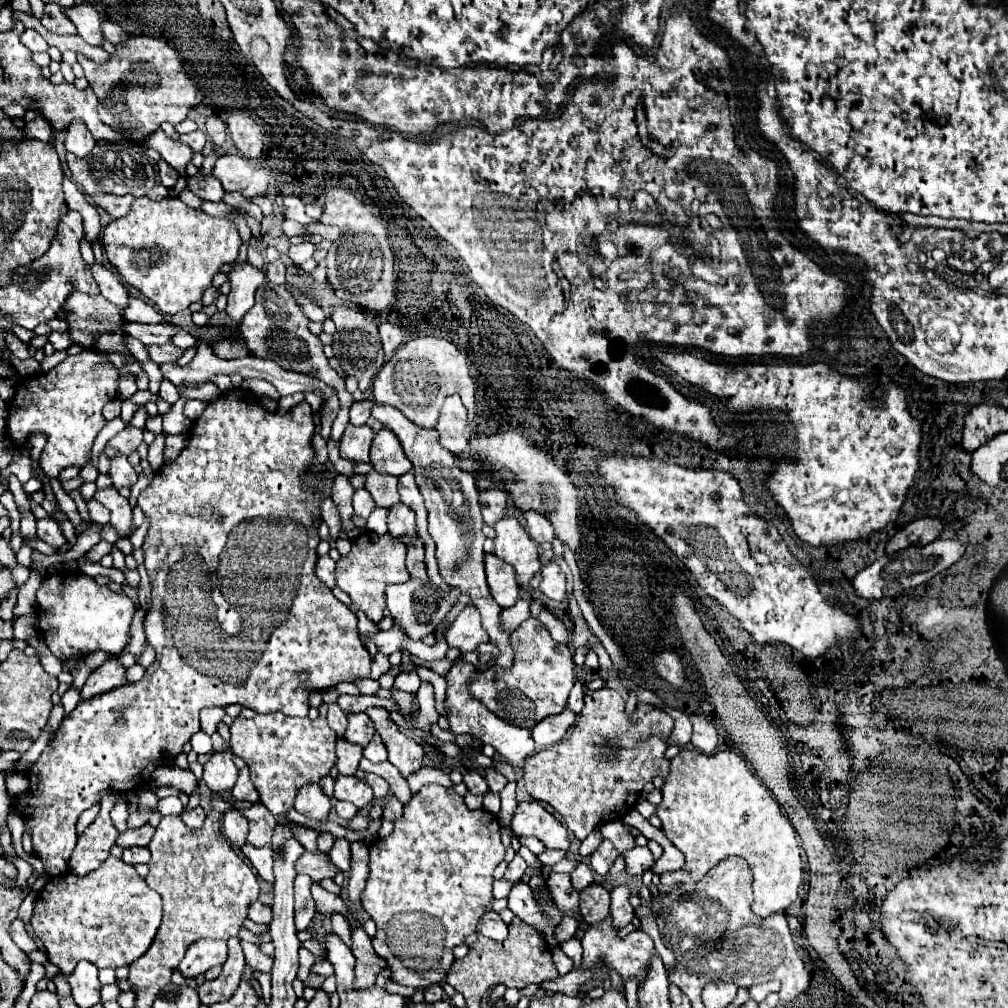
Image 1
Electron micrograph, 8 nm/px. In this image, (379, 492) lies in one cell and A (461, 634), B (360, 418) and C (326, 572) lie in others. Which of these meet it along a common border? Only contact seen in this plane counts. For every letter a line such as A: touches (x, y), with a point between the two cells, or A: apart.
A: apart
B: apart
C: apart

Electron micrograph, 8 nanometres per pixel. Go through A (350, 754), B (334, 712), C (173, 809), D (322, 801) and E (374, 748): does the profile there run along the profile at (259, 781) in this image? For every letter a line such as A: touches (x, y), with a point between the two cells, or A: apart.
A: touches (335, 752)
B: touches (330, 728)
C: apart
D: touches (302, 787)
E: apart

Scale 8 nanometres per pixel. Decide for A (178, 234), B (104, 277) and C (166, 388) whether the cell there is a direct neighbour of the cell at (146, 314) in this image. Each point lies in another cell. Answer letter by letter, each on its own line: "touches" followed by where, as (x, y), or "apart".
A: touches (159, 311)
B: touches (128, 302)
C: apart

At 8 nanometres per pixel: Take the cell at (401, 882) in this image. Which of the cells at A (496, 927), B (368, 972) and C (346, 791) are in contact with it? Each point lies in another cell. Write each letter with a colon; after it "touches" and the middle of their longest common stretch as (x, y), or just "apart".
A: touches (481, 918)
B: touches (377, 953)
C: apart

